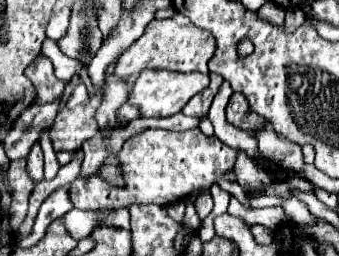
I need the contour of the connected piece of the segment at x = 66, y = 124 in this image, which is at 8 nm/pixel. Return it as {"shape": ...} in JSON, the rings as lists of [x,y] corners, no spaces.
{"shape":[[[96,99],[74,109],[64,107],[63,113],[58,113],[54,129],[50,129],[50,141],[54,145],[54,151],[74,153],[82,147],[86,139],[94,137],[94,109]]]}

